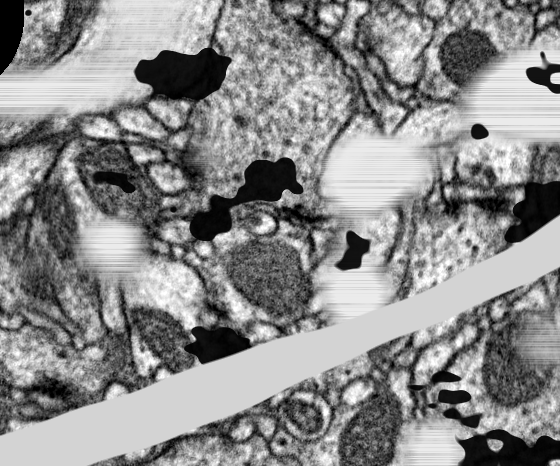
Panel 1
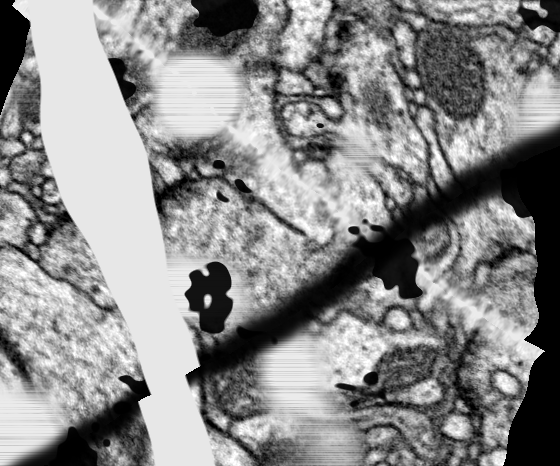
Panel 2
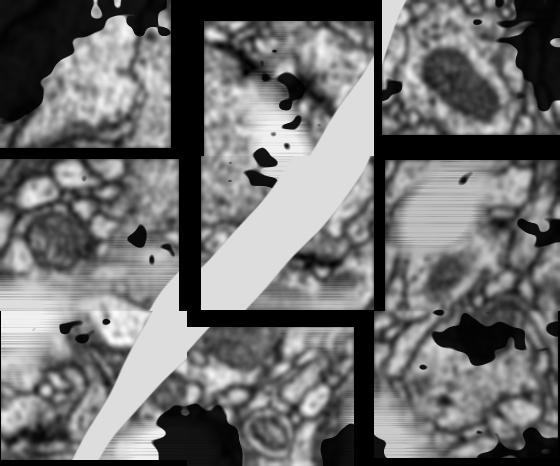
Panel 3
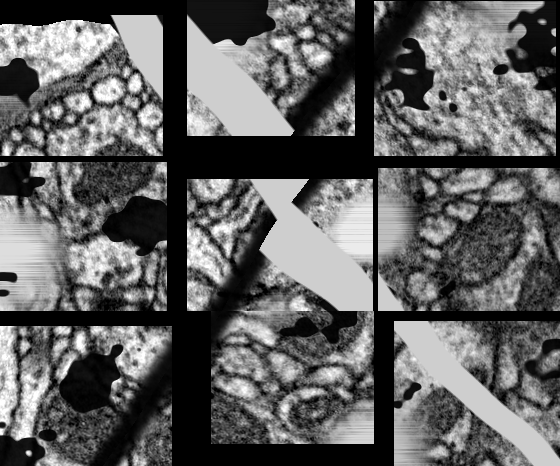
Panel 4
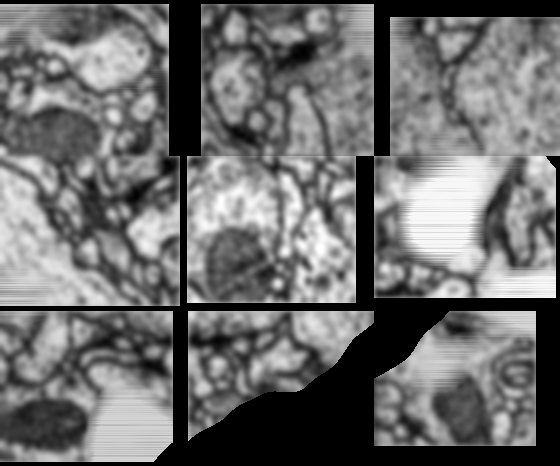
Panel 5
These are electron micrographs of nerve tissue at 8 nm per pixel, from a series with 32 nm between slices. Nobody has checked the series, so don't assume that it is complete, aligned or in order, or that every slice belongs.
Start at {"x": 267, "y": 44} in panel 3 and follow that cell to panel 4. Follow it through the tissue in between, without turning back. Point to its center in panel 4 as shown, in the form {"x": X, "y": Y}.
{"x": 314, "y": 55}

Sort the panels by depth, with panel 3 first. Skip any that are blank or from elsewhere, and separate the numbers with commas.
3, 2, 5, 1, 4

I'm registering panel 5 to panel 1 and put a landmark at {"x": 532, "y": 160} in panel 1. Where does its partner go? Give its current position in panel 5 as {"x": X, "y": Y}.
{"x": 136, "y": 245}

